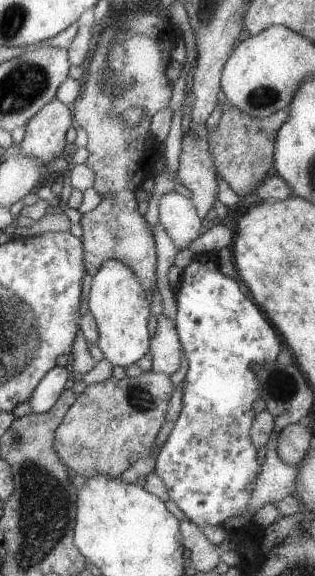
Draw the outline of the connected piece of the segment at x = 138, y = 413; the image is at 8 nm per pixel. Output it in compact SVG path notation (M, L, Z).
M152 371L138 374L134 378L116 379L109 377L97 384L88 384L62 417L54 431L54 450L69 473L90 478L92 474L106 474L106 478L116 478L121 472L132 466L136 460L142 460L152 454L156 434L165 421L165 412L172 392L169 375Z

